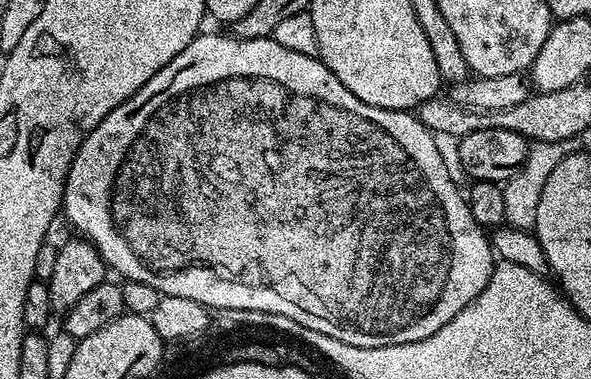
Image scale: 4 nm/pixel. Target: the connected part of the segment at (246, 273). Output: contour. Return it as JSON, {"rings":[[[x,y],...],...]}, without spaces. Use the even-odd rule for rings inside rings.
{"rings":[[[200,34],[192,40],[189,46],[185,46],[185,50],[181,50],[181,54],[177,54],[177,58],[173,58],[173,62],[169,62],[164,68],[157,70],[157,74],[153,74],[153,78],[149,78],[149,82],[145,82],[145,86],[141,86],[141,90],[137,90],[137,94],[133,94],[125,103],[117,106],[117,110],[109,113],[83,139],[83,145],[77,150],[67,175],[65,190],[63,191],[61,216],[62,219],[67,219],[79,231],[76,233],[80,237],[86,238],[94,244],[108,269],[112,273],[120,272],[124,281],[145,283],[155,288],[162,295],[189,298],[211,310],[232,308],[233,310],[285,314],[285,318],[293,318],[293,322],[297,322],[300,328],[317,330],[321,334],[325,334],[329,338],[337,338],[349,346],[380,348],[381,346],[393,346],[394,344],[408,344],[409,342],[417,342],[421,338],[429,338],[429,334],[441,330],[441,326],[445,326],[445,322],[449,322],[454,316],[461,314],[461,310],[465,310],[465,306],[469,306],[469,302],[473,302],[473,298],[477,298],[477,294],[481,294],[481,290],[485,290],[491,272],[495,269],[497,263],[488,233],[482,225],[474,220],[468,204],[468,197],[462,191],[459,193],[458,186],[451,181],[451,172],[447,169],[447,164],[443,161],[438,146],[435,145],[435,140],[436,137],[420,122],[418,115],[407,110],[394,112],[391,108],[378,108],[361,102],[361,98],[354,96],[327,69],[327,65],[316,57],[297,54],[293,50],[285,50],[285,46],[281,46],[273,38],[241,40],[231,34],[228,34],[228,36]]]}

